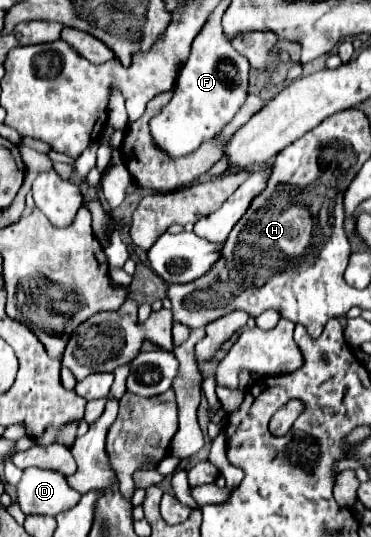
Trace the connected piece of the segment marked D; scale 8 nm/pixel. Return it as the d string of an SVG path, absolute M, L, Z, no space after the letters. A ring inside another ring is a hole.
M28 467L16 489L16 499L26 515L58 515L80 501L80 493L72 489L66 475L54 469Z

